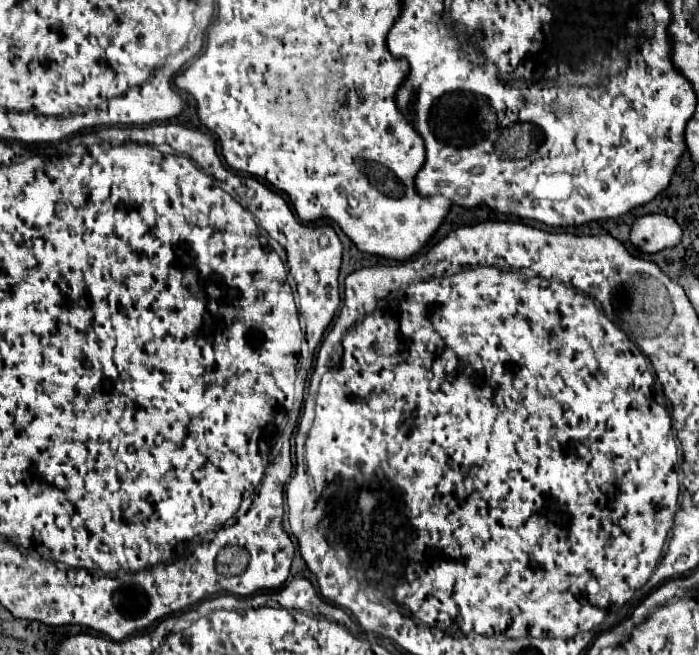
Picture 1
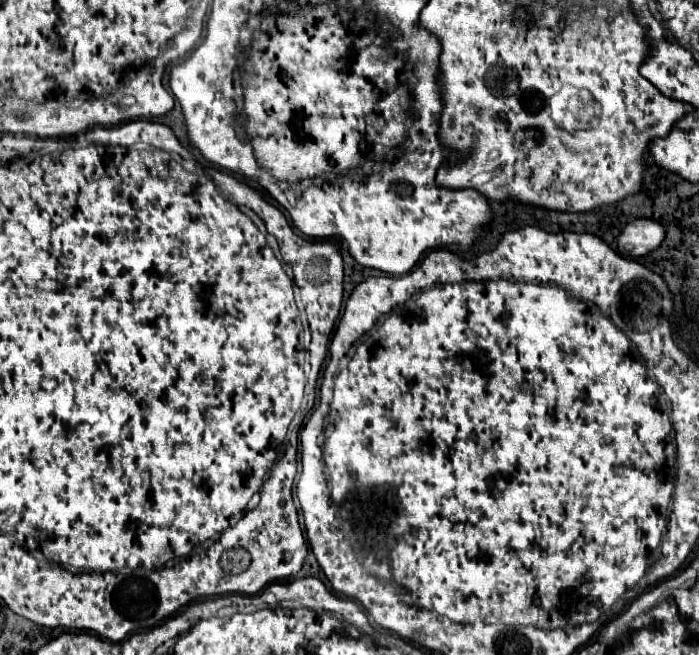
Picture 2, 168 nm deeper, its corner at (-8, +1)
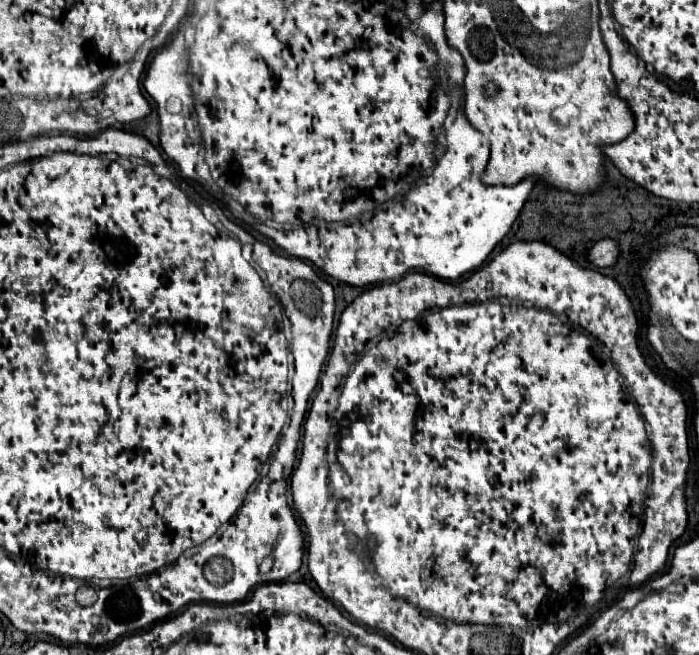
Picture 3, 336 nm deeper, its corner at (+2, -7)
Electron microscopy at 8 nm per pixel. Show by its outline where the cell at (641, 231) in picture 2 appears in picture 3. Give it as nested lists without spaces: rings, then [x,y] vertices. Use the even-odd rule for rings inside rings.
[[[604,238],[600,242],[596,242],[590,250],[588,250],[588,262],[592,262],[594,266],[598,268],[604,268],[604,266],[612,266],[618,258],[618,246],[614,240],[610,238]]]

